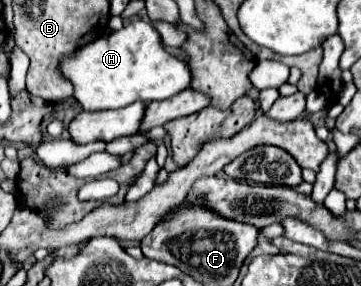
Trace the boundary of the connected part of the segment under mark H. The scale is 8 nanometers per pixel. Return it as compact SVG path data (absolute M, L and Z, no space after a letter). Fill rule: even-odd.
M133 20L127 26L123 26L117 32L111 32L109 38L97 38L83 48L79 48L75 54L67 56L61 62L61 72L65 74L67 80L75 86L75 100L85 108L85 110L109 110L109 108L123 108L131 102L153 102L153 100L167 100L181 90L191 86L191 70L189 64L177 60L171 56L161 42L159 32L143 20Z

